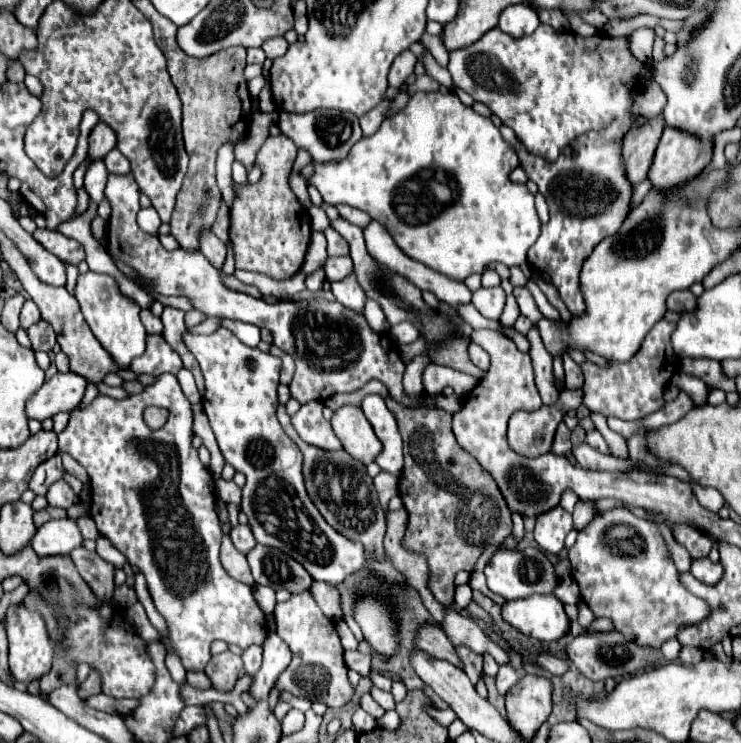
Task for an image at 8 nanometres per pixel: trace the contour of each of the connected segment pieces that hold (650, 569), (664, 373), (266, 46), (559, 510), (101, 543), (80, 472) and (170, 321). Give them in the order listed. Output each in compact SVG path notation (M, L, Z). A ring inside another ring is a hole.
M628 508L600 512L586 530L580 530L576 544L570 548L570 564L572 576L580 584L582 602L590 606L596 618L612 618L614 630L640 646L660 648L668 638L676 636L680 624L694 624L710 614L704 600L680 586L678 570L656 526L634 516ZM614 526L628 526L636 536L630 542L610 540L606 534Z
M660 320L652 326L648 336L644 338L638 354L630 362L610 362L608 368L598 368L592 362L582 364L584 372L584 406L590 412L600 412L606 418L616 416L622 420L638 420L642 416L648 416L664 406L662 392L666 384L670 382L672 374L678 368L676 354L672 352L670 334L674 330L674 324L668 324L666 320Z
M280 36L280 38L272 38L272 40L266 40L264 44L262 44L262 50L266 52L266 56L268 58L278 58L278 56L282 56L282 54L286 54L286 50L288 50L288 42Z
M556 506L554 510L548 510L546 514L536 518L534 538L544 552L558 554L564 548L564 538L572 528L572 514L562 506Z
M100 536L100 538L96 540L96 552L98 552L106 562L110 562L114 568L124 568L124 564L126 564L126 556L124 556L118 548L114 548L112 542L110 542L108 538L104 538L104 536Z
M62 454L62 462L64 462L64 470L68 472L68 474L72 474L72 476L76 476L82 484L88 484L90 480L88 480L88 474L86 474L86 470L74 460L74 458L70 458L68 454Z
M166 306L164 312L162 312L162 324L164 324L164 332L162 336L166 338L166 342L180 354L182 362L184 362L184 368L188 368L194 378L196 378L196 384L198 384L198 390L200 394L204 392L204 376L202 376L202 370L198 366L198 360L190 354L190 350L186 348L186 344L182 342L182 334L186 330L184 326L184 312L182 310L174 310L172 306Z

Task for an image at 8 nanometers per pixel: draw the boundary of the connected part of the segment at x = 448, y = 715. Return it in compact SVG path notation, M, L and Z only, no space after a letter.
M428 706L426 712L432 716L439 724L448 727L456 718L455 712L451 708L445 710L435 709Z

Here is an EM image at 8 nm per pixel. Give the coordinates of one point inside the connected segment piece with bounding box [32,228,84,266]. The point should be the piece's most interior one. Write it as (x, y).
(70, 251)

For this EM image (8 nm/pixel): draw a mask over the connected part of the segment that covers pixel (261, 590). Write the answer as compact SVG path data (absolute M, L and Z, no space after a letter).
M255 585L253 586L253 595L265 615L273 613L277 603L273 588L264 585Z

